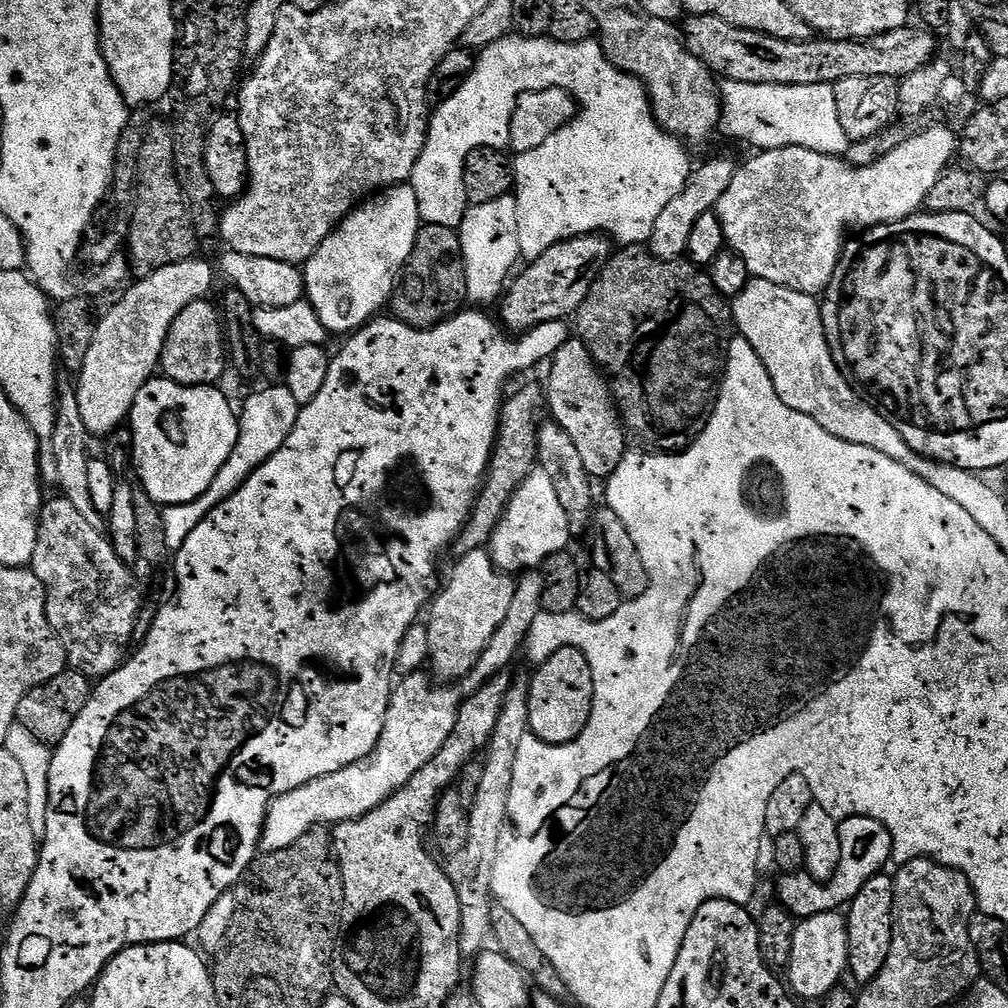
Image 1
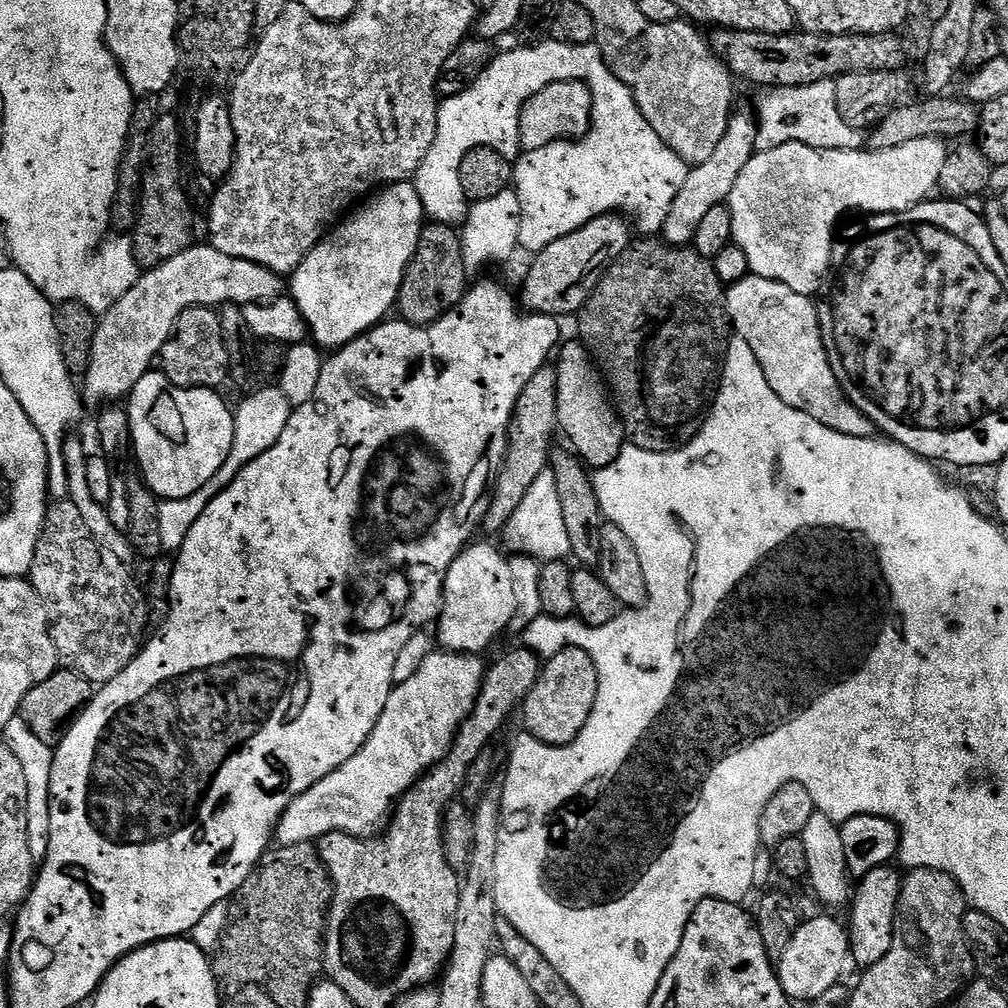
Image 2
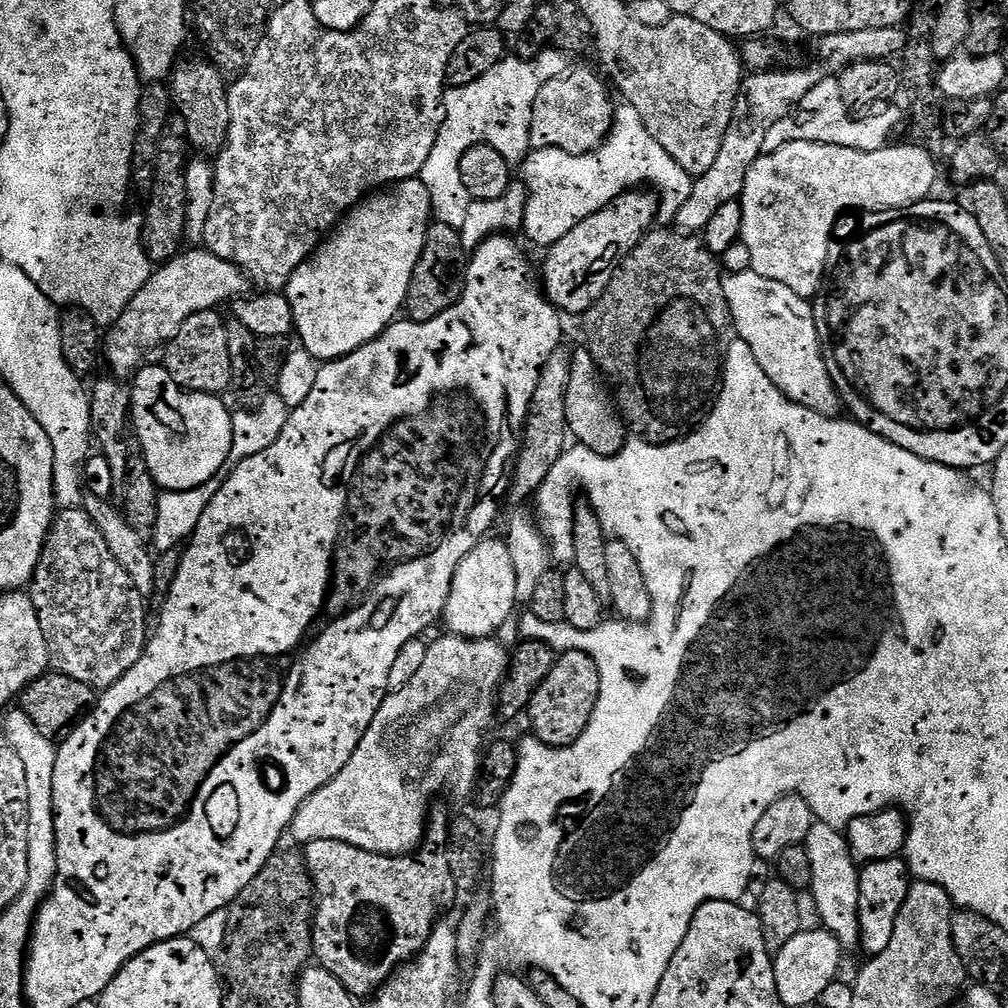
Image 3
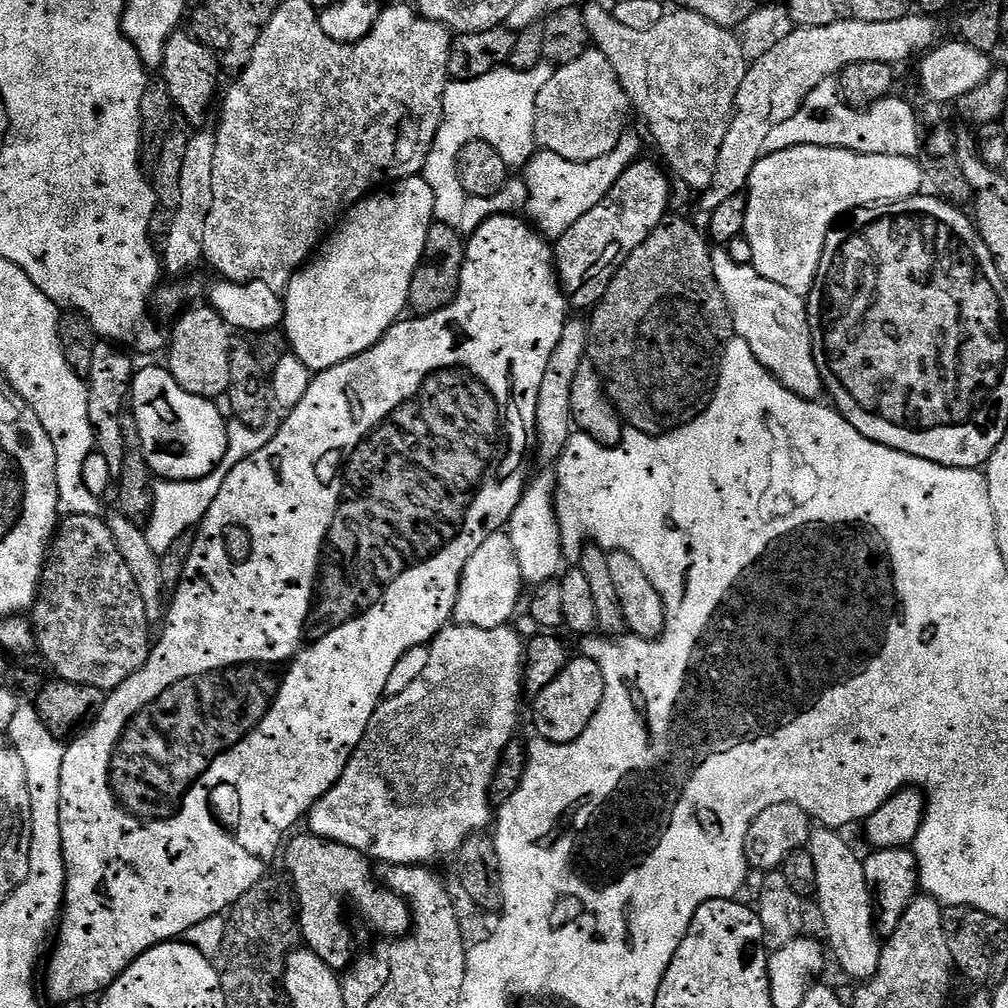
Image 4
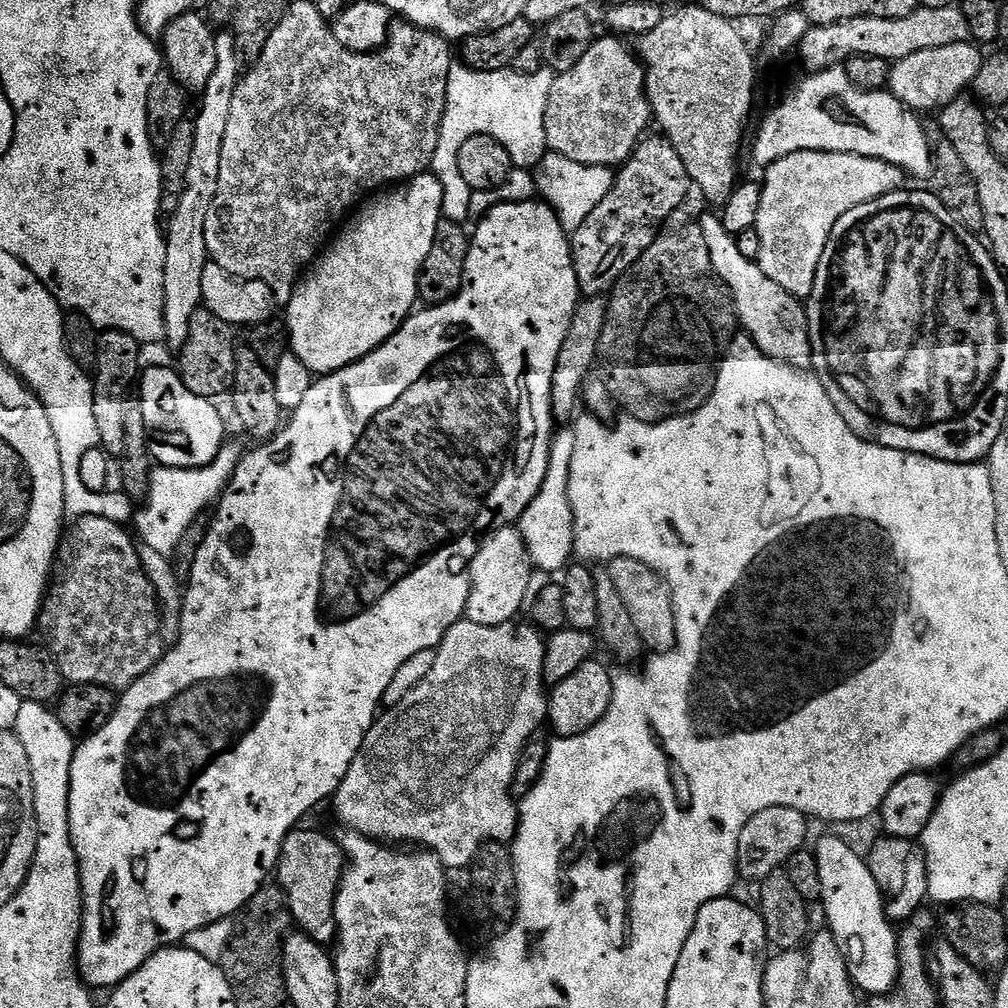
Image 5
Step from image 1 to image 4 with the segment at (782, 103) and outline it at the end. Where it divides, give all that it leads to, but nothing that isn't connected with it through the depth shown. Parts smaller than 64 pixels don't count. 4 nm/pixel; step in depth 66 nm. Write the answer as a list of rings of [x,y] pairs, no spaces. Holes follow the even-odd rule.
[[[835,79],[822,82],[804,100],[804,104],[786,122],[774,126],[764,139],[764,152],[777,152],[794,146],[826,146],[827,148],[845,148],[851,152],[874,154],[882,151],[892,156],[917,155],[921,147],[920,132],[916,128],[916,110],[907,99],[899,100],[896,94],[887,100],[880,100],[870,108],[853,108],[840,94],[840,85]]]

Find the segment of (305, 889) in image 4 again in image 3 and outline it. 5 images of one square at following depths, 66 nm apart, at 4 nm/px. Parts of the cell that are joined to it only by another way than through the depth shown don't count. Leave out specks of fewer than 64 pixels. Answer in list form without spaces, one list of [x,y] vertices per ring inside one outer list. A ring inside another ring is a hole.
[[[440,802],[433,803],[424,830],[424,839],[414,854],[402,856],[383,856],[377,852],[367,852],[358,846],[350,846],[341,840],[315,840],[303,845],[302,855],[304,863],[308,865],[308,872],[312,876],[312,886],[315,895],[319,897],[318,903],[314,908],[314,919],[312,921],[312,952],[317,955],[319,967],[325,968],[354,998],[368,998],[373,995],[385,982],[392,979],[394,973],[401,966],[413,961],[420,955],[421,950],[426,946],[430,934],[435,930],[438,923],[436,908],[444,908],[452,899],[458,895],[458,889],[454,882],[454,874],[450,874],[450,862],[448,861],[448,830],[450,827],[450,815]]]

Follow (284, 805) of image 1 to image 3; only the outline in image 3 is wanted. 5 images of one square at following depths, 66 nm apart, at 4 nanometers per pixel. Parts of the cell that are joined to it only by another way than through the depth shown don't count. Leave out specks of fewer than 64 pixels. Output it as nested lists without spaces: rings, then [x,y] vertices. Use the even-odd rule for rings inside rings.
[[[444,634],[441,640],[436,640],[428,644],[426,650],[426,659],[423,665],[419,667],[418,674],[407,682],[397,692],[389,691],[385,695],[384,701],[380,703],[378,714],[374,714],[374,722],[366,730],[358,750],[350,758],[350,762],[338,775],[326,786],[322,786],[313,794],[304,805],[297,810],[292,819],[290,836],[297,840],[300,846],[314,842],[315,840],[341,840],[350,846],[358,846],[367,852],[377,852],[383,856],[402,856],[415,853],[424,839],[424,830],[429,811],[437,799],[436,796],[444,787],[452,788],[452,796],[456,800],[464,800],[473,795],[476,790],[476,779],[480,777],[480,759],[486,747],[484,735],[492,728],[492,723],[498,720],[498,697],[500,695],[500,686],[504,683],[504,675],[508,672],[508,662],[510,659],[509,649],[503,648],[499,644],[499,639],[489,638],[487,640],[467,640],[461,636]]]

